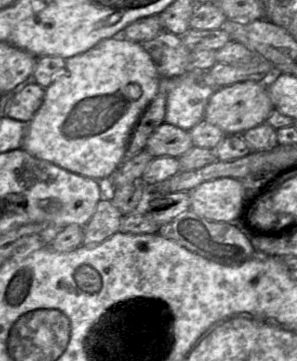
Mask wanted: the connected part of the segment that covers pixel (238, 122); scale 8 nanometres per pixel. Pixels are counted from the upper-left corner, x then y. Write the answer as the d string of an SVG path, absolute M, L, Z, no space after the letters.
M244 81L217 88L209 98L204 120L219 127L226 135L242 135L266 121L274 109L265 83Z

